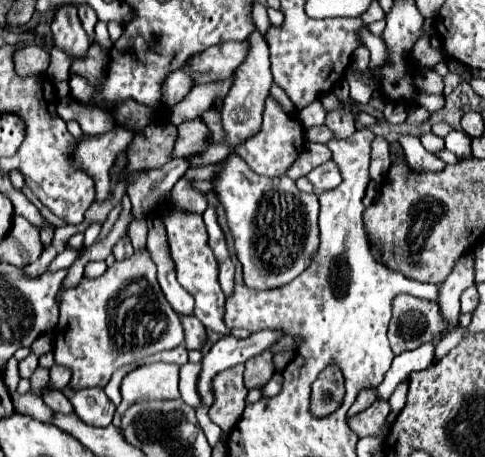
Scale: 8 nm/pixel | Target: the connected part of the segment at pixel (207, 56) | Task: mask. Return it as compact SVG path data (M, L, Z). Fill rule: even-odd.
M223 42L193 56L183 70L191 70L197 78L197 84L223 80L231 76L239 64L243 64L247 50L249 42Z

